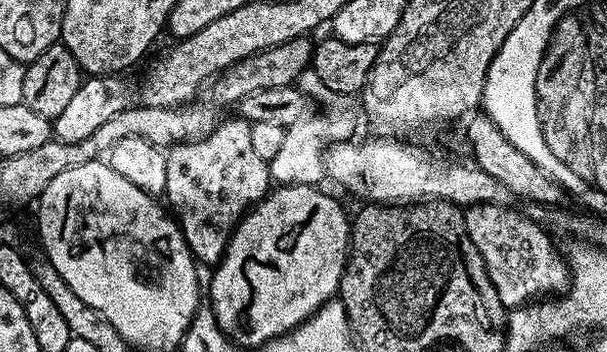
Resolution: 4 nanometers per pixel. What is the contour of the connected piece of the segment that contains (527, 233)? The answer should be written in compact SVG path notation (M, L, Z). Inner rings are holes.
M476 202L474 206L465 210L467 232L471 236L471 244L479 248L479 256L483 256L483 264L491 276L491 284L495 284L495 292L499 292L499 300L506 308L516 308L540 299L548 290L560 291L568 283L569 268L566 259L553 247L548 238L546 227L542 223L534 222L524 213L516 214L508 210L508 205L500 202Z

